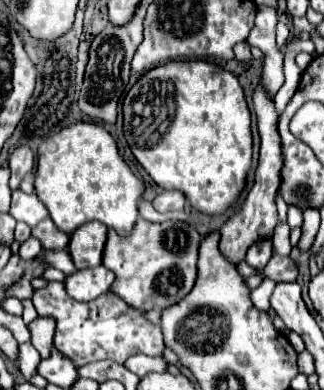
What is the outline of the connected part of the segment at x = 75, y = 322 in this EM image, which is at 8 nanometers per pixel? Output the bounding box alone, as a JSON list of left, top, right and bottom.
[32,282,164,368]

